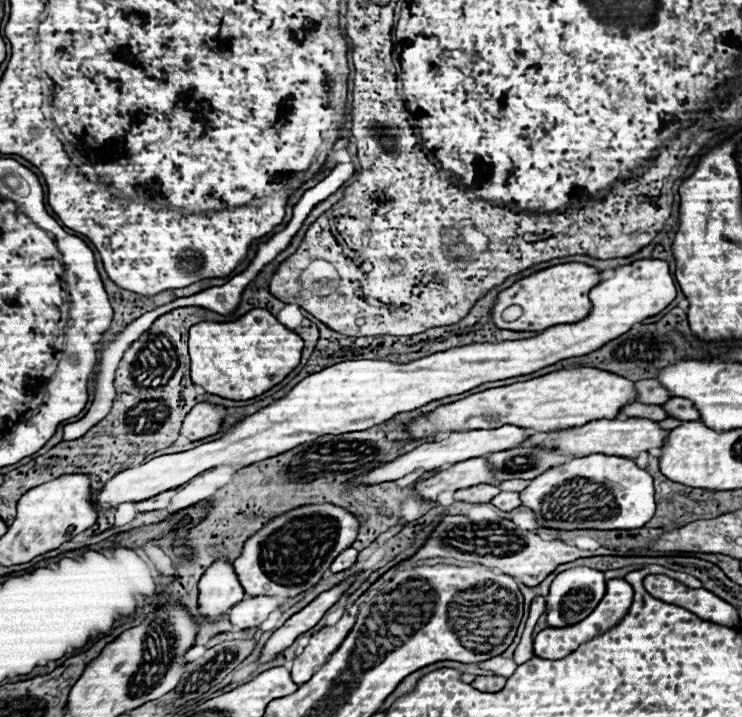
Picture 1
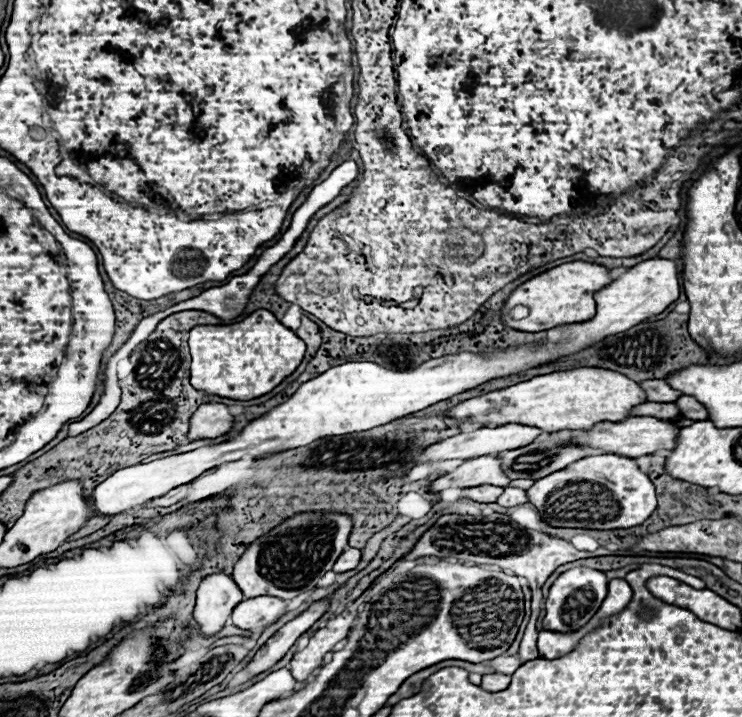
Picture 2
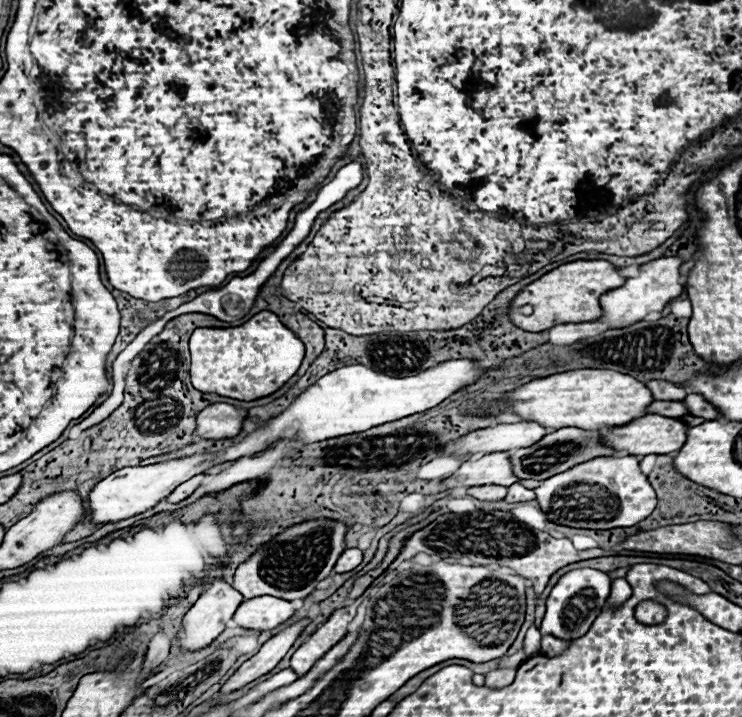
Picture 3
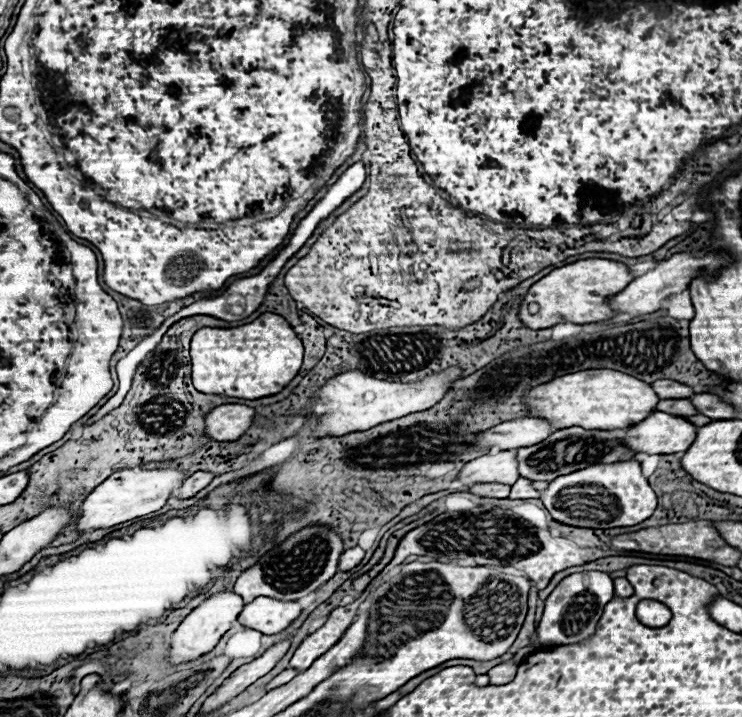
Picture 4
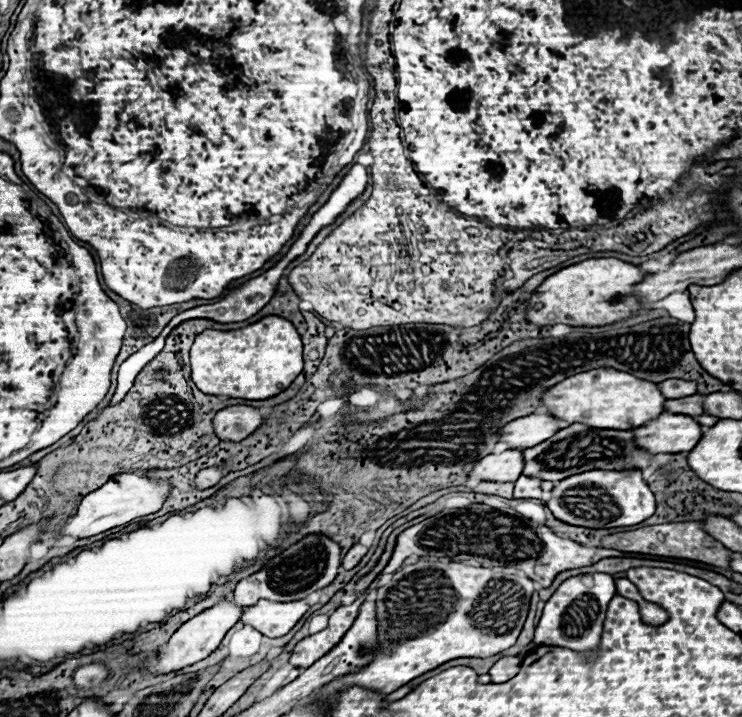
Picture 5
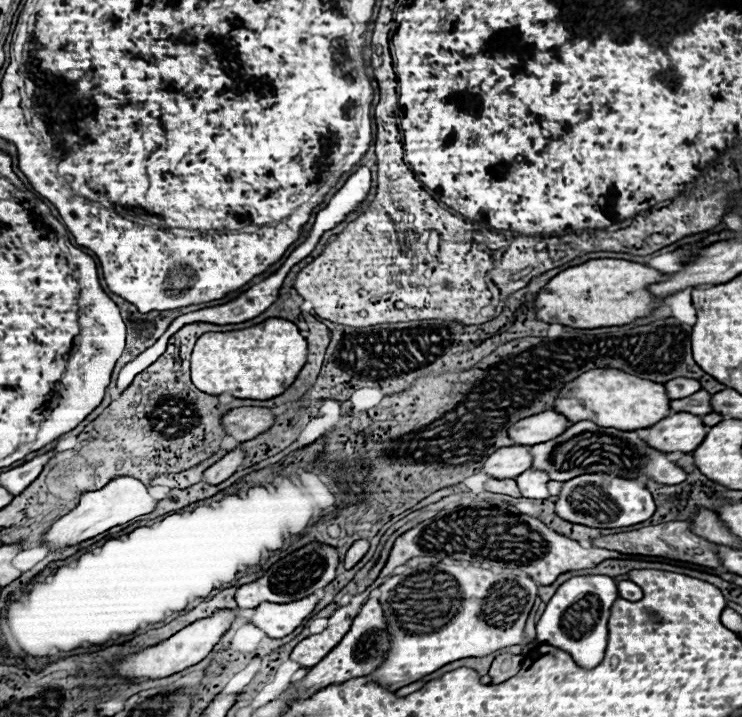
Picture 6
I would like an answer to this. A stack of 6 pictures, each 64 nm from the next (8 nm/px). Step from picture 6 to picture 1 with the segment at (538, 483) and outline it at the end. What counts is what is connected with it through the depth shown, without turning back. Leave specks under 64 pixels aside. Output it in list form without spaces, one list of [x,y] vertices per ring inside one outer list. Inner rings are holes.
[[[500,492],[496,498],[492,498],[492,504],[498,506],[500,510],[508,512],[508,510],[518,508],[522,504],[522,500],[520,500],[518,492]]]

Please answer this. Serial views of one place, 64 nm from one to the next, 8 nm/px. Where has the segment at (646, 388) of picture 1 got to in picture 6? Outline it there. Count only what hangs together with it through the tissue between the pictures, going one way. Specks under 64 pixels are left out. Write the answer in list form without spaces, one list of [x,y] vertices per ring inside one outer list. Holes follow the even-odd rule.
[[[674,378],[672,382],[666,382],[664,386],[672,400],[688,398],[688,394],[696,394],[700,390],[700,382],[696,382],[694,378]]]

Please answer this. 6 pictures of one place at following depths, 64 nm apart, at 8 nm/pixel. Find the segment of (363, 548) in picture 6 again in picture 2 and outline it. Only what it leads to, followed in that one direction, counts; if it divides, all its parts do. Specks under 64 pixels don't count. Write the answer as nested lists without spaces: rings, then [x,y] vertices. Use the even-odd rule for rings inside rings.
[[[346,548],[342,554],[340,554],[340,558],[334,562],[334,572],[348,572],[348,570],[354,570],[356,566],[358,566],[358,562],[360,562],[360,556],[362,556],[362,552],[358,550],[358,548]]]

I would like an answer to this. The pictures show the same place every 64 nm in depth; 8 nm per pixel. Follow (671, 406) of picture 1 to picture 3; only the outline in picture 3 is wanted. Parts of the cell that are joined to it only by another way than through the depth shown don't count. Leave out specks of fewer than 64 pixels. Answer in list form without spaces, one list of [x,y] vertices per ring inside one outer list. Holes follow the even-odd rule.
[[[688,394],[688,398],[684,398],[684,404],[690,408],[692,416],[702,416],[706,420],[718,420],[720,418],[720,410],[700,394]]]

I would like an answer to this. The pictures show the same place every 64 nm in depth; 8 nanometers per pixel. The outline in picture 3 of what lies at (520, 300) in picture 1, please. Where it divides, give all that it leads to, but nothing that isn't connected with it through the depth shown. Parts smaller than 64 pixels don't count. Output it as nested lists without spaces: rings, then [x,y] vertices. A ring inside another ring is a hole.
[[[576,260],[562,264],[548,274],[540,276],[538,280],[530,282],[518,298],[512,302],[512,310],[516,314],[510,314],[512,322],[528,332],[542,332],[548,330],[556,324],[580,324],[580,322],[592,322],[600,318],[602,306],[600,306],[600,296],[606,294],[608,290],[614,290],[622,286],[626,278],[620,274],[620,268],[606,262],[606,260]],[[530,304],[534,310],[530,316],[522,316],[518,310],[522,306]]]

